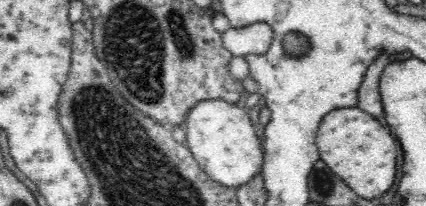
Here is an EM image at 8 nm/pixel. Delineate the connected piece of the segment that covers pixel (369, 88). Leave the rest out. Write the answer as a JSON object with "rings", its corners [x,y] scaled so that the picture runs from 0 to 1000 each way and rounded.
{"rings":[[[901,262],[897,286],[890,286],[869,335],[864,335],[862,379],[854,383],[852,413],[845,417],[845,461],[840,481],[838,515],[843,529],[859,539],[866,558],[892,578],[892,597],[901,597],[901,617],[911,607],[906,578],[901,578],[901,529],[899,505],[892,481],[897,481],[890,403],[892,374],[901,335],[913,311],[913,277]]]}

